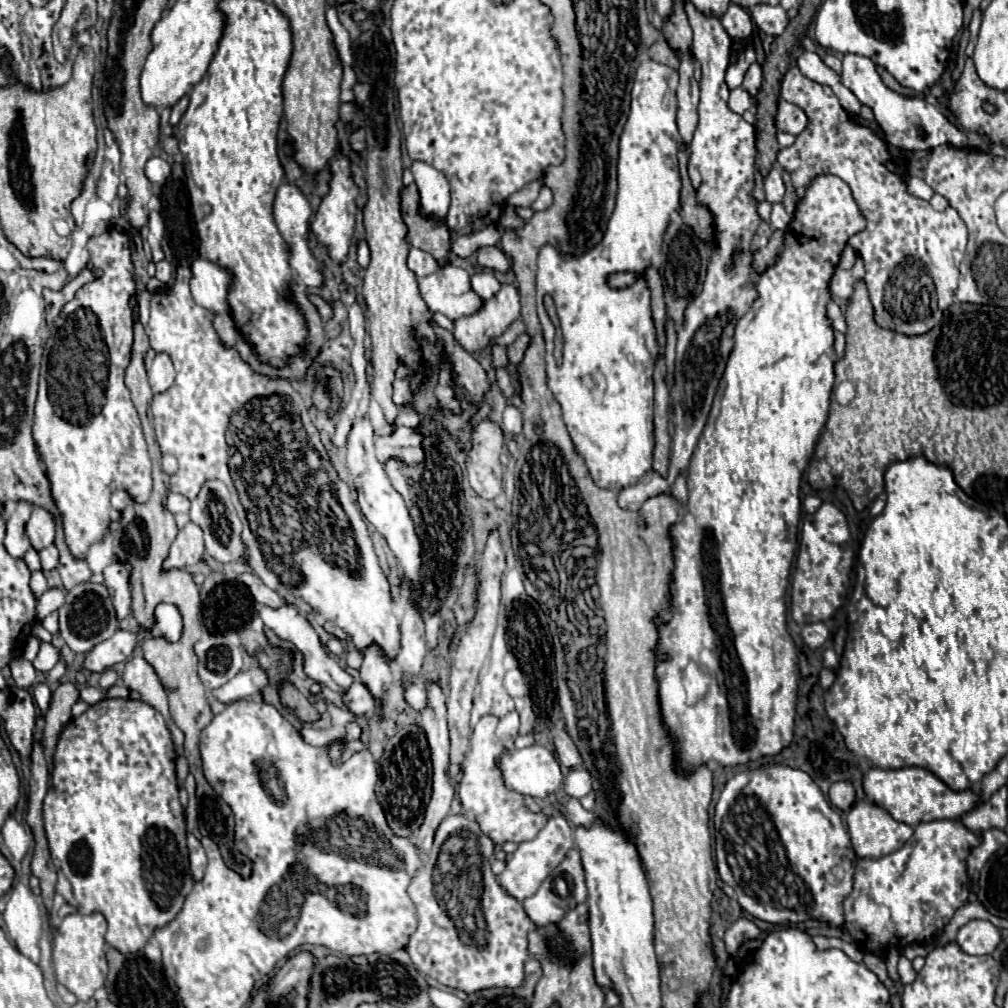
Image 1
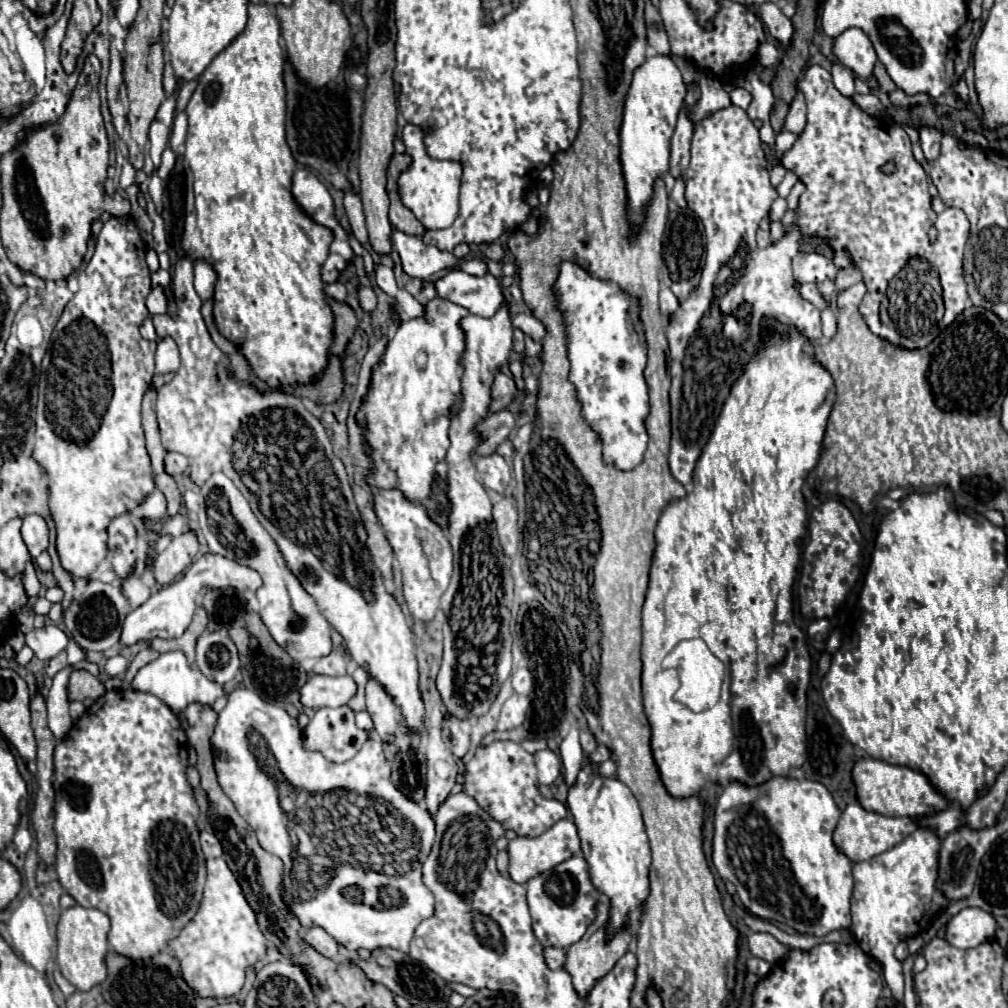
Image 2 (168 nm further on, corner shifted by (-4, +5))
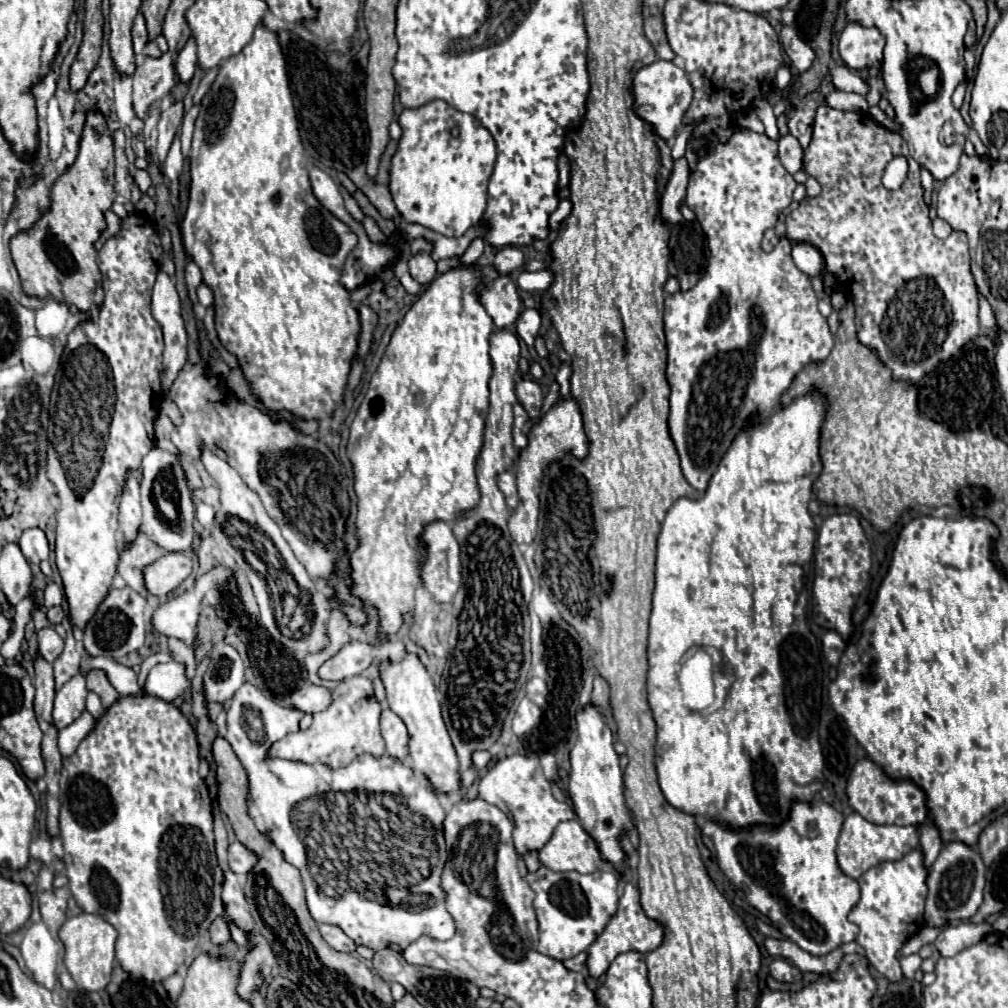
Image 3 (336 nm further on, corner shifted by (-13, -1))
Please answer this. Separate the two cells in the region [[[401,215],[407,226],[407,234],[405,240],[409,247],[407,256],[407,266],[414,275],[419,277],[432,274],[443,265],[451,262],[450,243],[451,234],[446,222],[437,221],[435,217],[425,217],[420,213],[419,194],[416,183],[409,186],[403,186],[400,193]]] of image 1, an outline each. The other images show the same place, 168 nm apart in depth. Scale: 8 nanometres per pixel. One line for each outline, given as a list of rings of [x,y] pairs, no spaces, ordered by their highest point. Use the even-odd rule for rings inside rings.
[[[416,183],[403,186],[400,193],[401,215],[407,226],[405,240],[411,247],[432,254],[439,265],[451,262],[451,234],[446,222],[420,213],[419,194]]]
[[[411,246],[407,256],[407,266],[417,278],[432,274],[442,267],[432,254]]]

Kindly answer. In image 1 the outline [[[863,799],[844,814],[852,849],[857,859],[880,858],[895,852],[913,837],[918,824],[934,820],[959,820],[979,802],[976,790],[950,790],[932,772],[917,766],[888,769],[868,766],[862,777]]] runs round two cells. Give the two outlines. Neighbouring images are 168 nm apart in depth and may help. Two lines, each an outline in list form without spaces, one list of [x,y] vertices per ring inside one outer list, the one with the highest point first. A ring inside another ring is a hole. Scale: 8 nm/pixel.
[[[868,766],[862,777],[862,788],[864,798],[872,804],[882,806],[896,822],[903,822],[913,828],[918,824],[934,820],[959,820],[979,802],[976,790],[954,792],[932,772],[917,766],[888,770]]]
[[[866,798],[856,800],[852,809],[844,814],[844,821],[857,859],[887,856],[900,849],[914,834],[913,826],[896,822],[882,806],[872,804]]]

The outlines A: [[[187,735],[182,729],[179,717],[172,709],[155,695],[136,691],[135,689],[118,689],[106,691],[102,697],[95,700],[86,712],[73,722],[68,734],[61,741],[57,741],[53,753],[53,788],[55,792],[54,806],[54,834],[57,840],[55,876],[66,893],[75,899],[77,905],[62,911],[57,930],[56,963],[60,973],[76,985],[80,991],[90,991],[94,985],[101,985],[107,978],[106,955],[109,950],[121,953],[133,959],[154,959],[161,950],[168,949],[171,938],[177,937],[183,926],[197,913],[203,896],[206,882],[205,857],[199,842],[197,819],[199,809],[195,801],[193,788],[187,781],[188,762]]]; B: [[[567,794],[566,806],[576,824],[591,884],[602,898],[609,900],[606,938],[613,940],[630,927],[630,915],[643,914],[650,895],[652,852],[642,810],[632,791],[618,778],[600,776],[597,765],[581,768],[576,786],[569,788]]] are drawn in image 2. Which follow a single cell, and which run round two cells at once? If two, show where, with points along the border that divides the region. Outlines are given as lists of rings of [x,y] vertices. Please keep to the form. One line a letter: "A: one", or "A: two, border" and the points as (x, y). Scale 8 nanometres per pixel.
A: two, border (77, 904), (97, 908), (107, 916), (110, 926), (106, 939), (110, 948)
B: one

